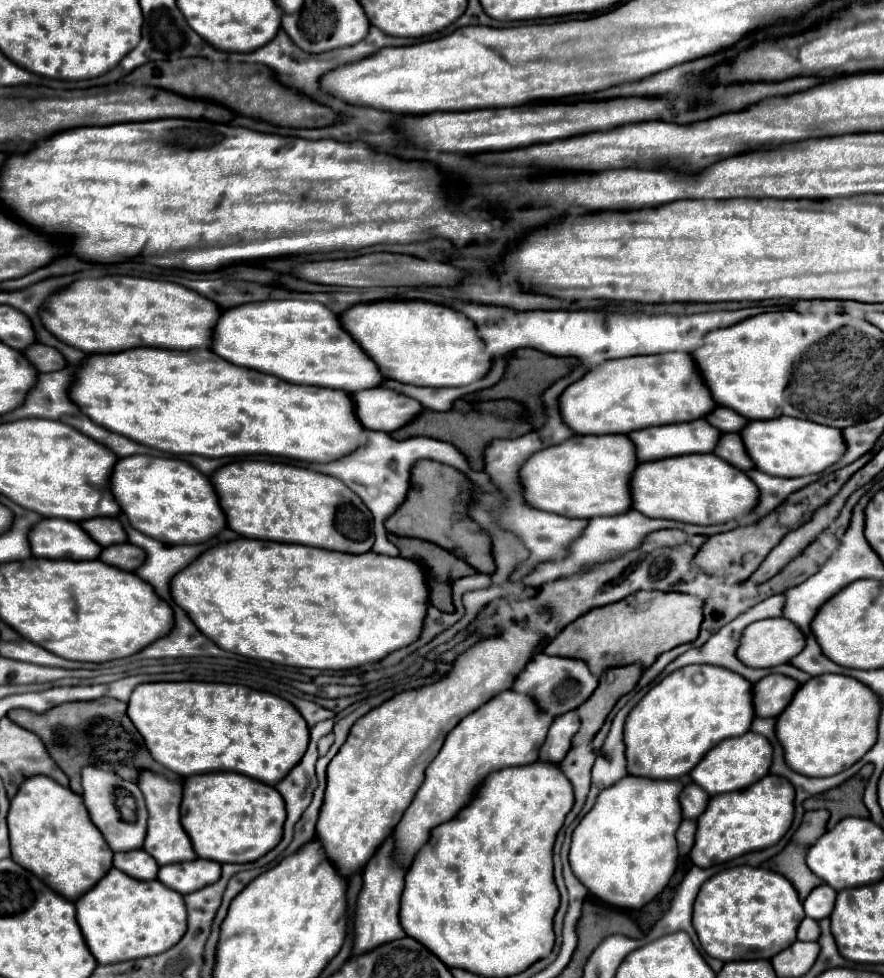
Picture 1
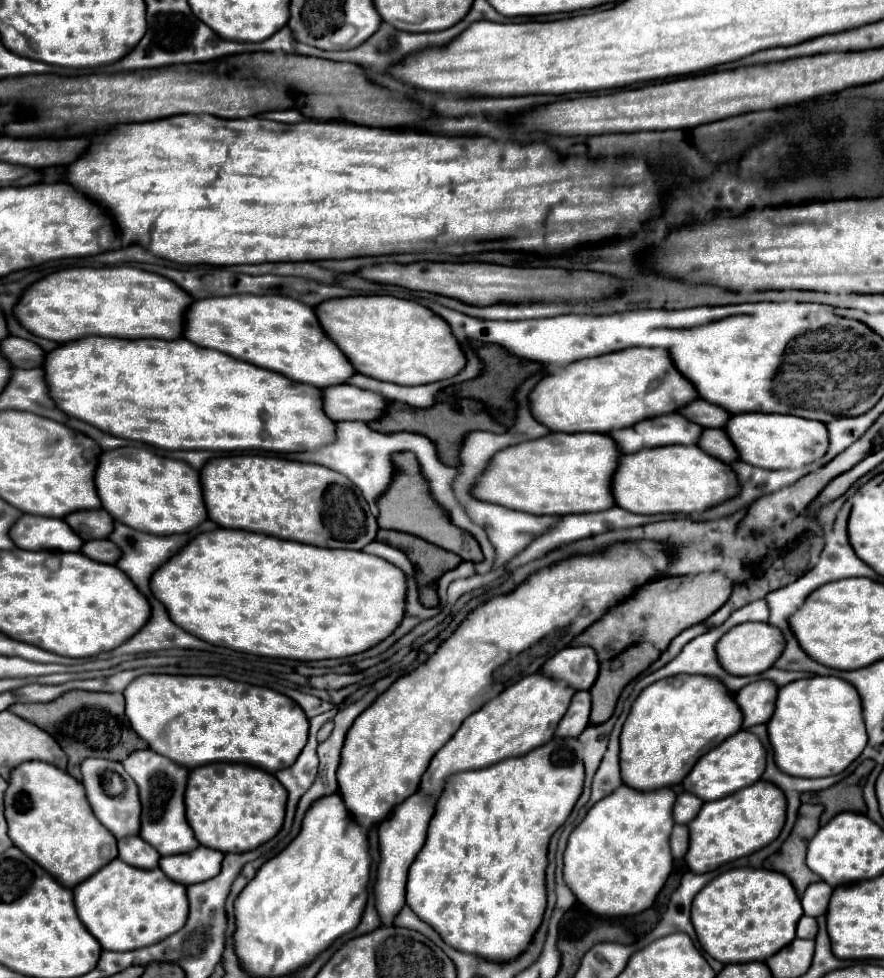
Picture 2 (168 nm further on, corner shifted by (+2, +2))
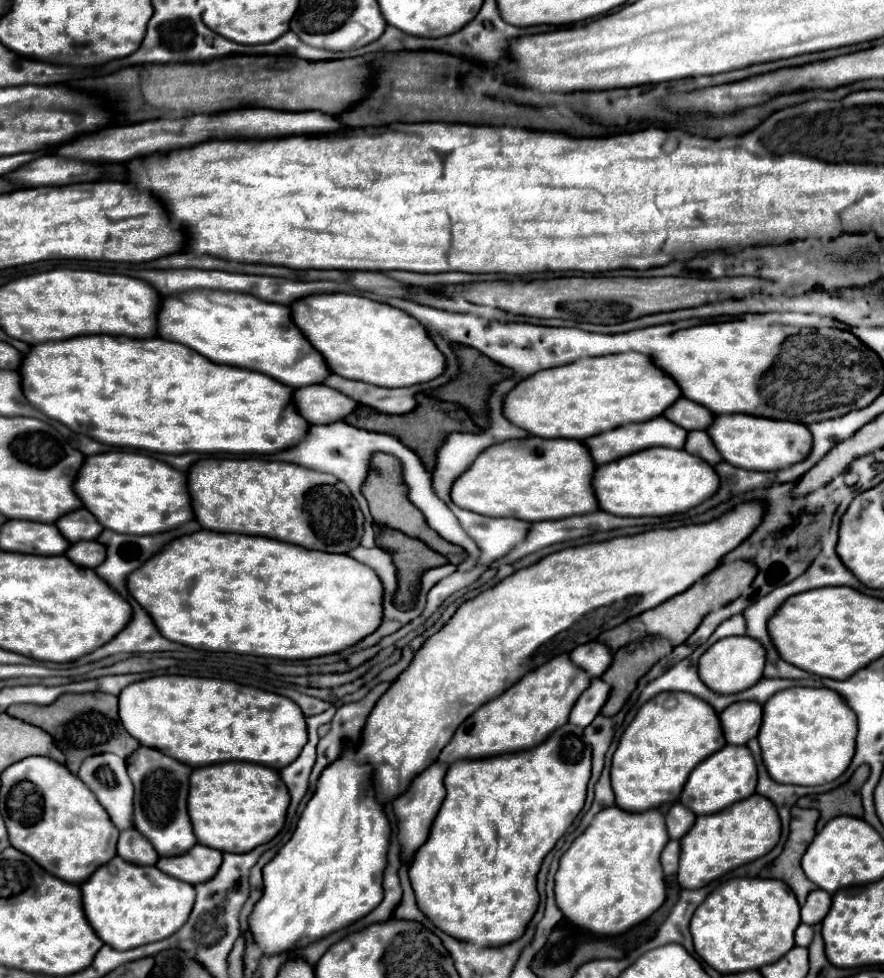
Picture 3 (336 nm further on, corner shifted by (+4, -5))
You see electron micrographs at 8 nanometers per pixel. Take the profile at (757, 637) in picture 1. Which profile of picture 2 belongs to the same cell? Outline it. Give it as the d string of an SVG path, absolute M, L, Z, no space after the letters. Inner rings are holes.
M746 622L746 624L738 624L736 628L732 628L720 638L718 660L722 662L722 666L726 666L726 670L738 676L762 674L780 658L780 654L784 652L784 646L786 646L784 634L776 626L768 622Z

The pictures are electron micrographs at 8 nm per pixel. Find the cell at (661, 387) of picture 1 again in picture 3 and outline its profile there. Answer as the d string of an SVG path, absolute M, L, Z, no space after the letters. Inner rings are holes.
M642 353L584 357L570 365L552 367L522 379L504 397L504 417L530 435L584 441L626 423L660 417L680 397L678 385Z

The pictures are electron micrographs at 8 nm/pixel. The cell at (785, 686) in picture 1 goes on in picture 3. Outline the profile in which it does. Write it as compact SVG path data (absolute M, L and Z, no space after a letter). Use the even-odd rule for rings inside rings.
M756 701L732 703L720 713L720 723L724 737L730 745L746 745L758 735L762 717L762 705Z

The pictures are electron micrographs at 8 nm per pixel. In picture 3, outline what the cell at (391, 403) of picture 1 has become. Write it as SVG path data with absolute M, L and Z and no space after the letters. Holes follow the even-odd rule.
M306 385L294 391L294 405L296 411L310 423L310 425L324 425L338 419L344 419L348 413L354 411L356 403L344 393L318 385Z

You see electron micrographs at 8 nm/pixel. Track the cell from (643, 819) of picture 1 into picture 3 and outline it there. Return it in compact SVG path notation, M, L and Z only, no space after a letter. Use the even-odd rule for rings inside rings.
M620 807L602 809L590 827L574 839L570 849L560 857L560 869L556 873L556 905L562 915L596 935L620 935L632 925L646 919L664 903L664 873L660 865L660 853L668 843L668 833L664 829L664 815L658 809L648 813L624 813Z

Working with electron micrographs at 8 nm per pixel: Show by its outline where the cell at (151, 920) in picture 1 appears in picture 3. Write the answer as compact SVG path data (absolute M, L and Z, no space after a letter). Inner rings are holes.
M120 855L104 863L88 881L84 881L84 911L96 935L118 951L134 949L174 935L192 911L196 889L184 881L168 877L154 865L134 865Z

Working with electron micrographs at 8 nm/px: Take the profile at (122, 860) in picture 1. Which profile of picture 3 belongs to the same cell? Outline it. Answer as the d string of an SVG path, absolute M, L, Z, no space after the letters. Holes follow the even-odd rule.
M134 827L120 831L118 855L136 865L156 865L158 861L158 853L152 847L152 843L142 833L138 833Z

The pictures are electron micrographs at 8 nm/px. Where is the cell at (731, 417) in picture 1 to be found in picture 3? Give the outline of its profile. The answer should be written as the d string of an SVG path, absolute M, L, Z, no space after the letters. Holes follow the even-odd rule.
M680 397L676 403L672 403L664 411L664 417L670 419L672 423L680 425L686 431L708 429L708 425L714 419L714 415L708 409L704 409L702 405L696 405L694 401L688 401L686 397Z

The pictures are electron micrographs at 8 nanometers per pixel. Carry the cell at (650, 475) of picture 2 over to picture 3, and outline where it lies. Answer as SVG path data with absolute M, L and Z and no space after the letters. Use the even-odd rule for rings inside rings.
M668 447L644 449L610 461L608 465L598 465L592 477L598 507L620 517L662 517L682 513L714 495L716 485L720 485L720 481L716 481L716 473L712 473L712 467L706 461L684 453L684 449Z

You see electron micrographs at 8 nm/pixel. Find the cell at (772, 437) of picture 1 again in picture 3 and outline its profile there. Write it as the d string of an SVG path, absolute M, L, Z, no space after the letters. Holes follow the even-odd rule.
M724 413L716 415L706 431L724 461L752 471L786 469L788 465L808 457L812 449L812 435L808 433L806 425L792 421L772 421L766 417L748 417L744 413Z

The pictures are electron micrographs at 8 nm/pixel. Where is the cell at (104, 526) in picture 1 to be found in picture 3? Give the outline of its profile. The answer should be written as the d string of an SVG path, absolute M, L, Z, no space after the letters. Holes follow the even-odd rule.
M76 509L72 513L66 513L64 517L56 521L56 527L70 543L84 541L84 539L96 539L102 531L102 525L86 509Z

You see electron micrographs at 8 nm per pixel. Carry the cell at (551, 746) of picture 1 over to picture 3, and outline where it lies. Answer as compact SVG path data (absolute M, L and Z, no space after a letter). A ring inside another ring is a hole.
M596 677L592 679L590 687L580 695L580 699L576 701L572 713L570 713L570 723L578 725L578 727L586 727L592 723L592 719L600 713L600 709L604 707L606 699L610 695L610 685L602 679Z

